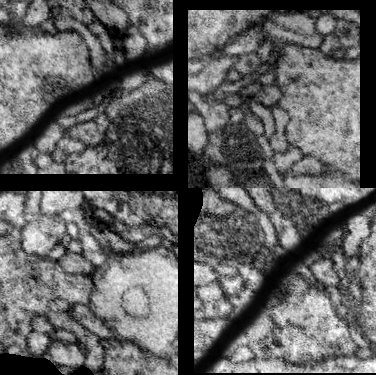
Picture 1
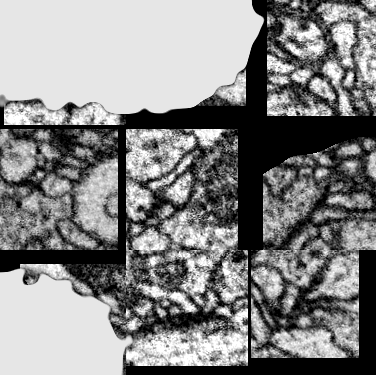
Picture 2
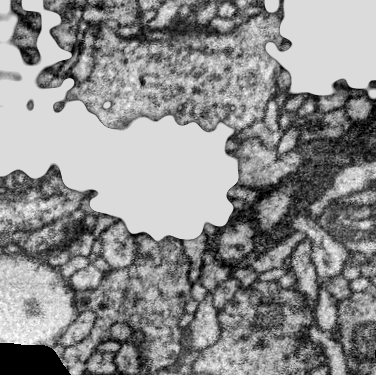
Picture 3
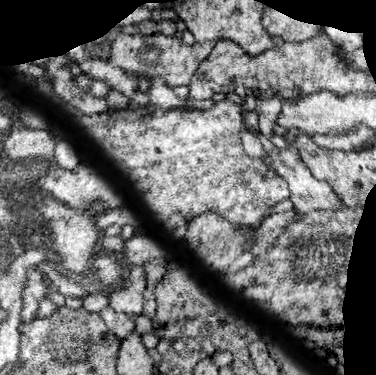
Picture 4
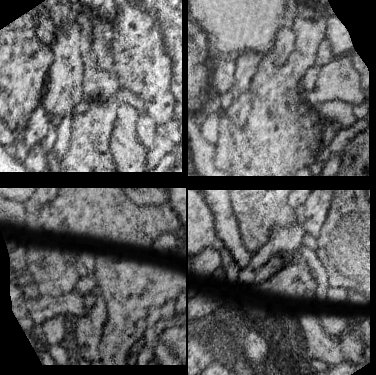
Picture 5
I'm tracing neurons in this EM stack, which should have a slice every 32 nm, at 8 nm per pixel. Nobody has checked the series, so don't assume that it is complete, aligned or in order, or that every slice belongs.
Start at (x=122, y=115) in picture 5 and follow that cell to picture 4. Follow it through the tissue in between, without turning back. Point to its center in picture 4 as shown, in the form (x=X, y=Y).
(x=214, y=248)

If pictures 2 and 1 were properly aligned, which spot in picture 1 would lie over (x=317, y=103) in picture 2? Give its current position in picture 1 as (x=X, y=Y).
(x=317, y=285)

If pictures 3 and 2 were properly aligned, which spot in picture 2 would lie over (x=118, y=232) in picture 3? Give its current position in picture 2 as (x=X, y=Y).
(x=16, y=146)

